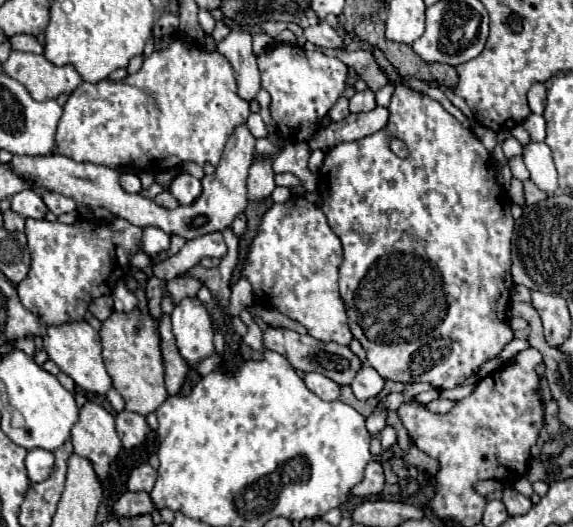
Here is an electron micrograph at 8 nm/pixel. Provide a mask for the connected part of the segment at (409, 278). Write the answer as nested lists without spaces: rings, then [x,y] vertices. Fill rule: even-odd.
[[[397,84],[395,92],[391,96],[391,102],[387,106],[389,110],[389,122],[383,130],[365,136],[357,142],[343,142],[331,148],[325,156],[325,162],[321,166],[321,172],[327,174],[327,194],[321,204],[323,212],[327,214],[329,226],[343,242],[343,264],[339,268],[339,286],[341,286],[341,298],[347,308],[349,316],[349,328],[351,334],[363,344],[367,352],[367,362],[371,368],[379,372],[383,380],[393,382],[429,382],[437,388],[455,388],[465,378],[471,376],[483,362],[497,356],[507,342],[513,338],[513,330],[509,328],[507,320],[507,306],[509,306],[509,292],[513,288],[511,280],[511,234],[513,234],[513,216],[509,212],[511,200],[505,192],[505,188],[495,180],[497,168],[493,166],[491,154],[485,150],[485,146],[473,138],[469,130],[465,130],[437,100],[429,98],[423,92],[417,92],[405,84]],[[391,138],[399,138],[407,144],[407,158],[397,158],[389,142]]]

